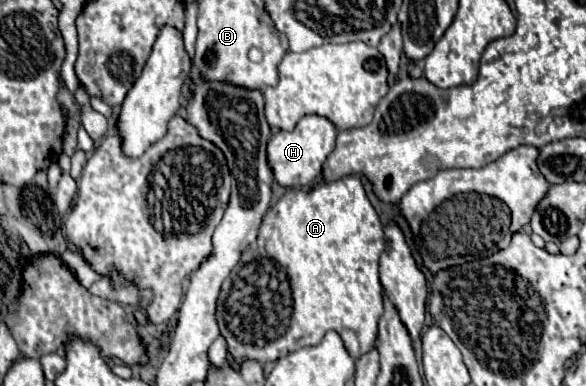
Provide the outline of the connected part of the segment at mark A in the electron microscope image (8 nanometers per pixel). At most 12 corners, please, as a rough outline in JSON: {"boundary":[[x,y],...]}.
{"boundary":[[358,176],[290,188],[222,284],[238,364],[384,312],[384,226]]}

